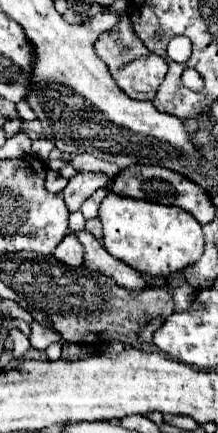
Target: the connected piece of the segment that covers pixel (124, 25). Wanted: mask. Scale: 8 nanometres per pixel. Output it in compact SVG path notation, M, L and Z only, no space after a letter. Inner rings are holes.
M128 16L120 18L120 22L112 28L100 34L98 42L96 42L96 52L98 56L108 64L108 70L112 74L112 78L118 82L118 86L134 100L154 100L166 72L168 72L168 64L164 62L164 58L160 58L158 54L150 52L134 34L132 30L132 22Z

